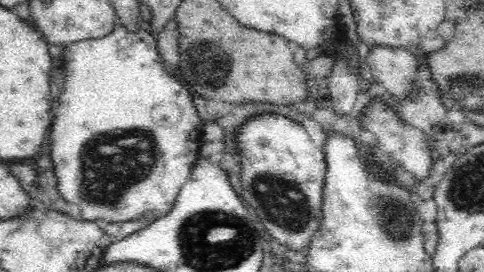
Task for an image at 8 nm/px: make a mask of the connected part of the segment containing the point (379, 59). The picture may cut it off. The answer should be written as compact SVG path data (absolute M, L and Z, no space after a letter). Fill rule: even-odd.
M381 43L369 46L368 62L378 89L394 97L405 97L413 91L411 79L419 73L415 55L405 47L387 47Z

